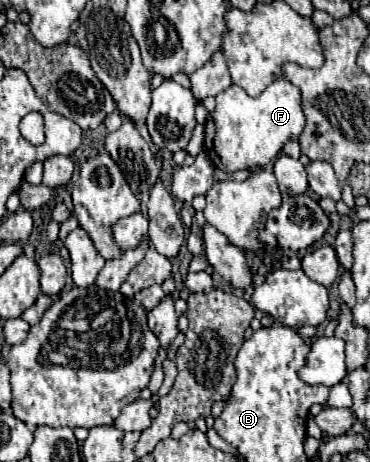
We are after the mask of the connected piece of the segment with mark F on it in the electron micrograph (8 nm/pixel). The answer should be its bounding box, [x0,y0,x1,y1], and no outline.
[205,77,305,173]

